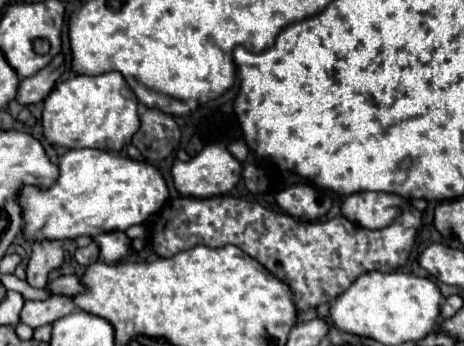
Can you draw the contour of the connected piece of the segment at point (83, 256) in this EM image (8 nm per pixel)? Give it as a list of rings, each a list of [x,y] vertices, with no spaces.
[[[92,241],[88,247],[76,249],[74,259],[76,259],[80,265],[92,265],[92,263],[98,261],[98,255],[100,255],[100,247],[98,247],[96,241]]]

